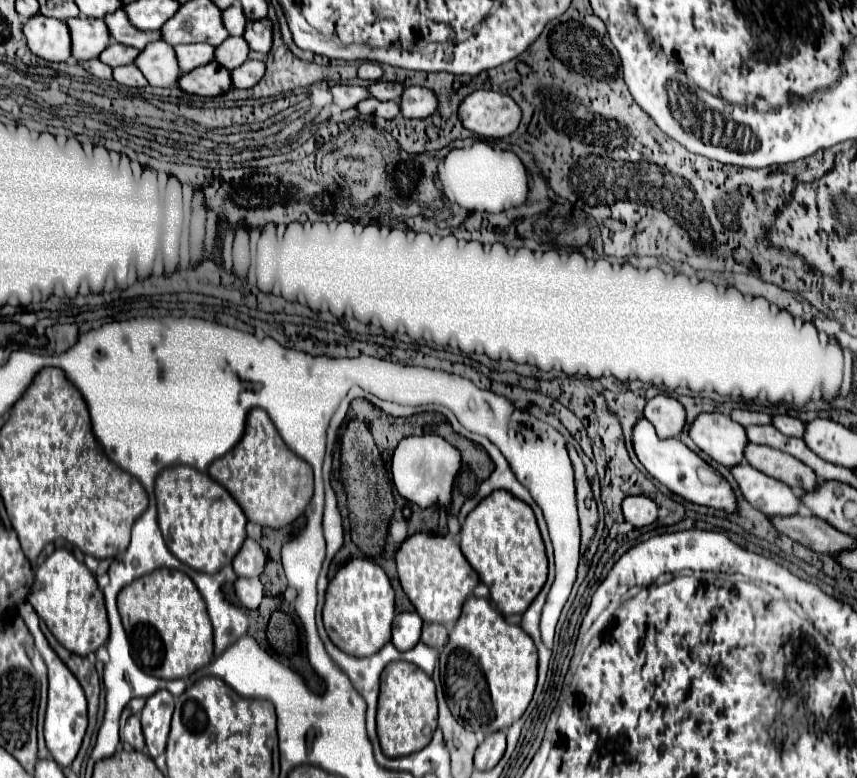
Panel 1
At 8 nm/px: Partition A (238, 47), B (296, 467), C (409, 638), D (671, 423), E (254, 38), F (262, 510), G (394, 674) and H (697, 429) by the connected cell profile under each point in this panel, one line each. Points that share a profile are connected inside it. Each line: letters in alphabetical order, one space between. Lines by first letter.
A
B F
C
D
E
G
H

